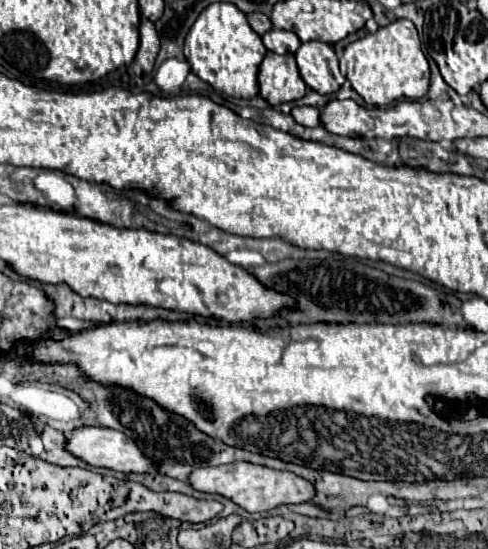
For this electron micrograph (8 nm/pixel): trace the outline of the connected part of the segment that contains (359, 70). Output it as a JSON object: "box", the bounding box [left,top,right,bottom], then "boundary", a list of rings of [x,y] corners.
{"box":[339,19,429,107],"boundary":[[[397,19],[385,27],[379,27],[375,33],[349,43],[339,58],[339,68],[365,103],[375,107],[385,107],[397,99],[421,99],[429,87],[429,63],[421,51],[417,29],[409,19]]]}

